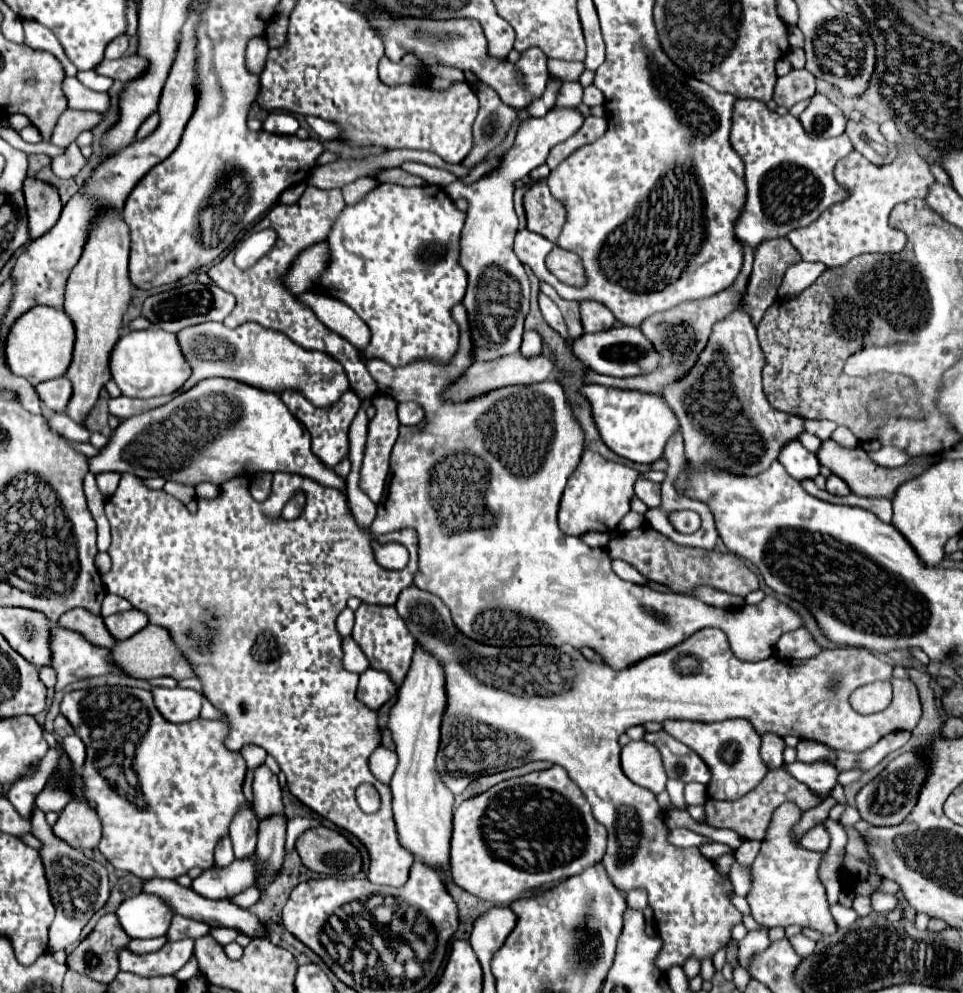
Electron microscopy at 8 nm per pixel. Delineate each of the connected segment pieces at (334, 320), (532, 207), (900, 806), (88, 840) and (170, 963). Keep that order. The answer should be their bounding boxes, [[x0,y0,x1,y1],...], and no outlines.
[[296,291,368,349],[524,179,564,241],[856,745,930,827],[52,801,102,849],[120,941,194,977]]

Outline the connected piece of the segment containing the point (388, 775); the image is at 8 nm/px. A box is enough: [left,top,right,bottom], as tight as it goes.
[370,747,396,783]

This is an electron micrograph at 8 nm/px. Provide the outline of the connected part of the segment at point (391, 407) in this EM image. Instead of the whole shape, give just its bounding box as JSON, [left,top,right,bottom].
[360,395,400,503]

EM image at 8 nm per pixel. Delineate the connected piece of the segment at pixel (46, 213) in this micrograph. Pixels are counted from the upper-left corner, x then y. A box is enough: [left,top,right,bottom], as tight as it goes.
[24,179,62,239]

